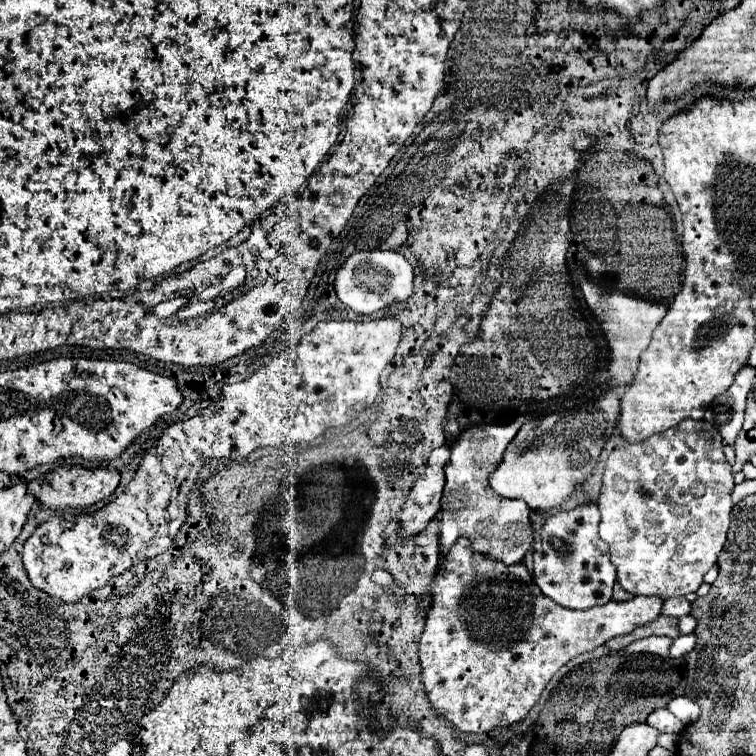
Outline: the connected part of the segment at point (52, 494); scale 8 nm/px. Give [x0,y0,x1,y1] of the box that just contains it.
[28,467,120,509]

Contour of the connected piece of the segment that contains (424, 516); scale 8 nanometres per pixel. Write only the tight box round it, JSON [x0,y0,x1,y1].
[400,445,450,537]

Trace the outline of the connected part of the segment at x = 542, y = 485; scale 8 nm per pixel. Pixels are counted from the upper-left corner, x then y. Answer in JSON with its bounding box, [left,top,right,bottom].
[490,391,620,511]

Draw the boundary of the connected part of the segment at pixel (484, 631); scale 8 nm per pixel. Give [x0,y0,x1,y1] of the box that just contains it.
[418,537,660,733]

